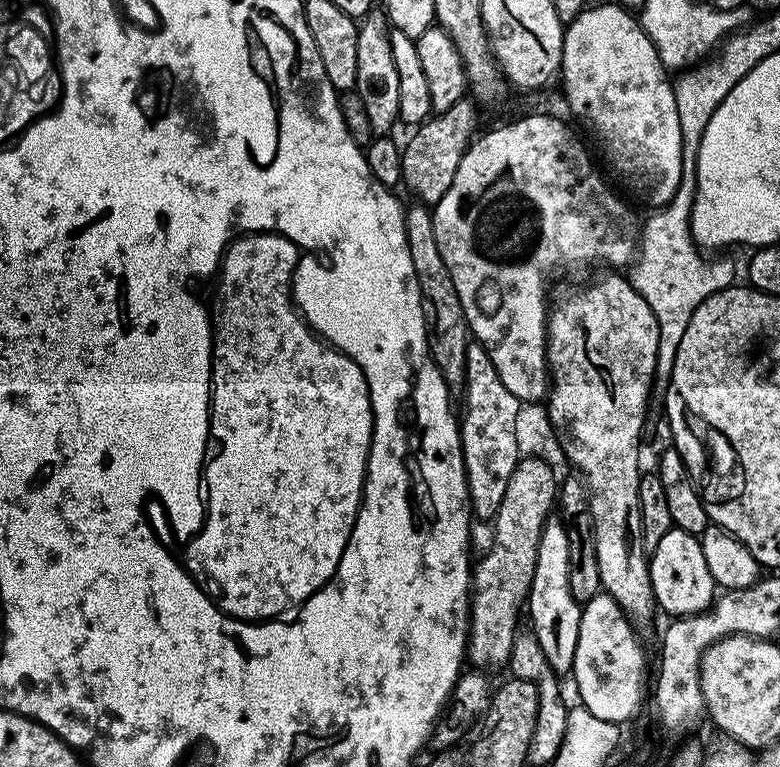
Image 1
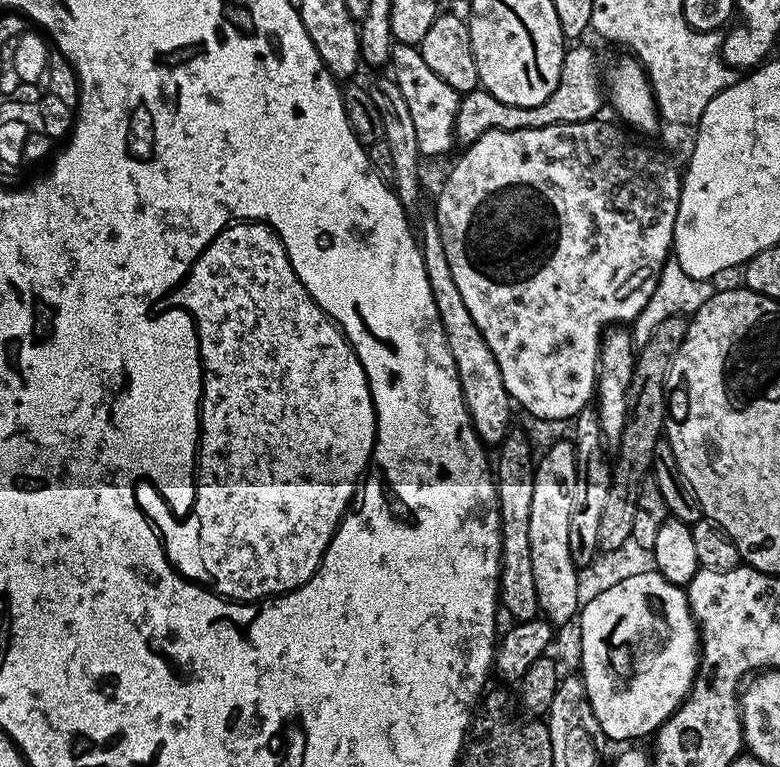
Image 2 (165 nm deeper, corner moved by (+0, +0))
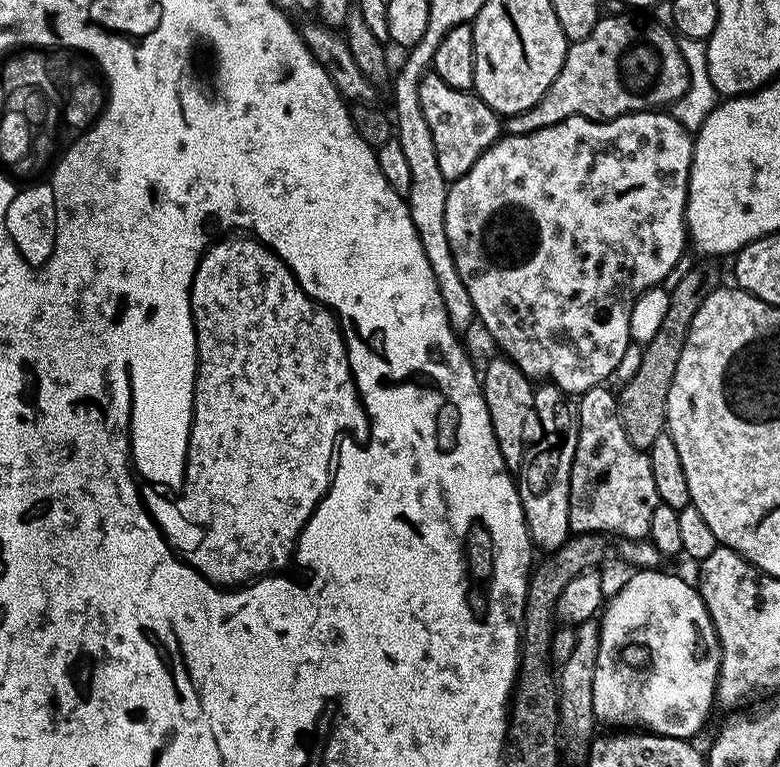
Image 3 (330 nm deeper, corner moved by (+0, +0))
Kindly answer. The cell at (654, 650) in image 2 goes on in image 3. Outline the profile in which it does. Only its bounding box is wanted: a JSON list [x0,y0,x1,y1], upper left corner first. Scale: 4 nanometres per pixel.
[594,570,720,741]

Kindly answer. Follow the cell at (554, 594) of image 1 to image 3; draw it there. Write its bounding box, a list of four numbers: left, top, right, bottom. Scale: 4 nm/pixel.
[518,382,580,554]

